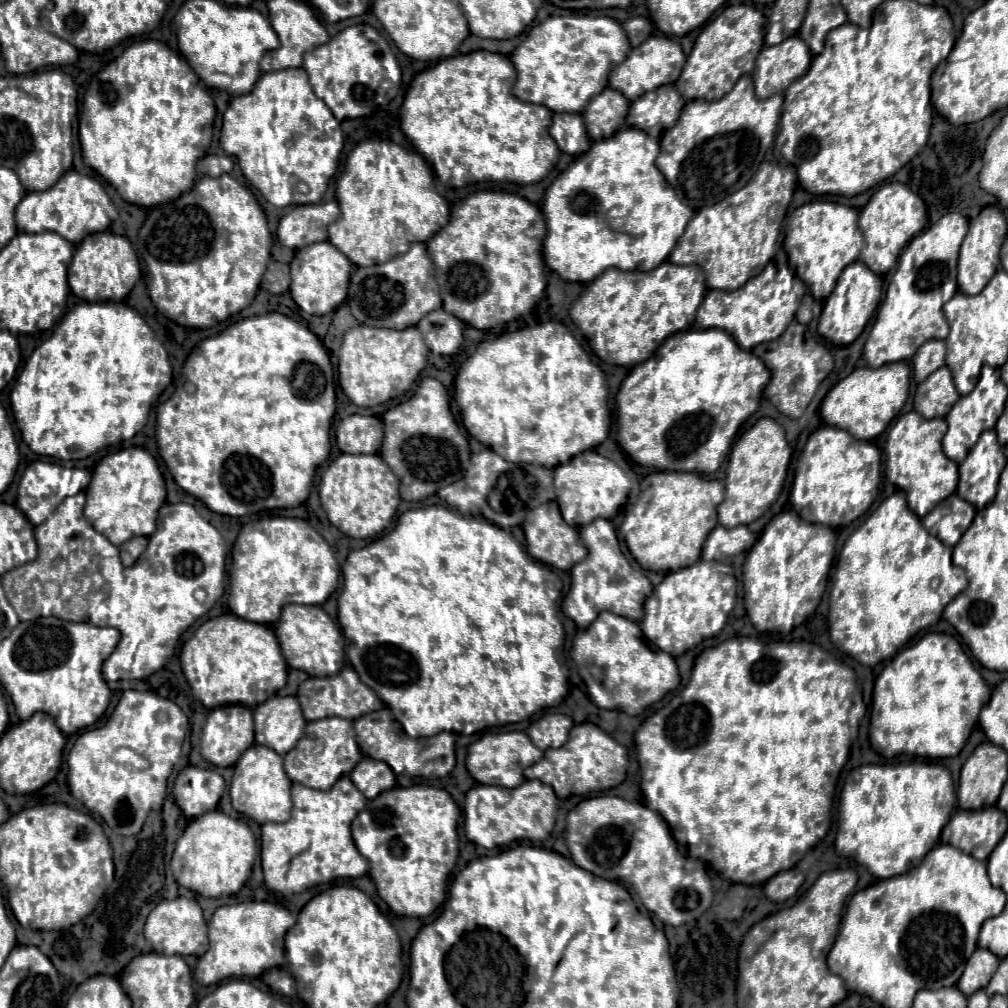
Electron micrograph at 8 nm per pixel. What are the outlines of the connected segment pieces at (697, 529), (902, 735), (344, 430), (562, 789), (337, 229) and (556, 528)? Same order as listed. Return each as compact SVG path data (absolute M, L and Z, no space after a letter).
M653 472L647 475L640 483L640 498L634 505L629 505L626 510L625 518L621 526L617 529L617 538L618 540L624 540L626 548L631 552L631 556L641 564L641 568L647 568L647 570L659 572L662 574L667 574L677 570L677 568L685 568L689 564L695 564L701 556L701 548L703 548L703 542L707 538L707 534L717 526L717 506L721 504L723 496L725 496L725 484L719 482L719 480L707 480L695 472Z
M925 634L915 646L901 650L877 676L871 706L869 740L871 746L885 758L911 754L928 759L953 758L965 746L979 710L989 700L991 688L973 668L973 662L963 652L961 644L951 634Z
M347 416L337 428L337 446L347 454L377 454L383 440L383 424L375 416Z
M591 722L575 724L571 728L569 740L561 748L545 750L545 756L525 770L525 778L537 778L557 792L557 797L587 796L592 792L602 792L619 786L627 772L627 750L605 734L599 726Z
M361 142L349 154L345 172L337 182L337 202L341 208L339 220L329 226L329 242L337 246L353 264L373 266L407 252L415 242L427 242L449 222L449 206L437 194L431 166L417 152L407 152L395 142Z
M545 502L545 504L529 510L523 520L523 532L525 532L525 542L527 542L529 554L535 560L551 564L559 570L571 570L577 562L581 562L587 556L587 548L581 544L577 528L565 524L565 520L559 512L559 506L555 502Z

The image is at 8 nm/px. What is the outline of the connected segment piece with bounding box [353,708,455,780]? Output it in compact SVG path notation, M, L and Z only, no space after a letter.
M381 708L377 712L365 714L359 720L353 722L355 734L357 734L357 744L361 752L369 758L387 762L395 774L405 774L411 778L443 778L447 776L453 766L455 766L455 734L453 732L441 732L433 738L409 738L401 724L393 718L389 708Z

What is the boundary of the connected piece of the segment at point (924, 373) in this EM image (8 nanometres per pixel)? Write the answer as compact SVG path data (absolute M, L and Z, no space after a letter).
M929 340L921 344L921 348L913 356L913 378L915 382L923 382L929 374L945 366L945 342Z

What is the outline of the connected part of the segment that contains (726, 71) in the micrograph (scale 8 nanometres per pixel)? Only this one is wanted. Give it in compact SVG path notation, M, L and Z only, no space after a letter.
M751 4L727 6L715 20L711 20L697 36L695 46L685 62L685 68L675 82L679 94L685 100L703 98L719 100L725 96L743 74L751 74L757 52L763 48L767 18Z

